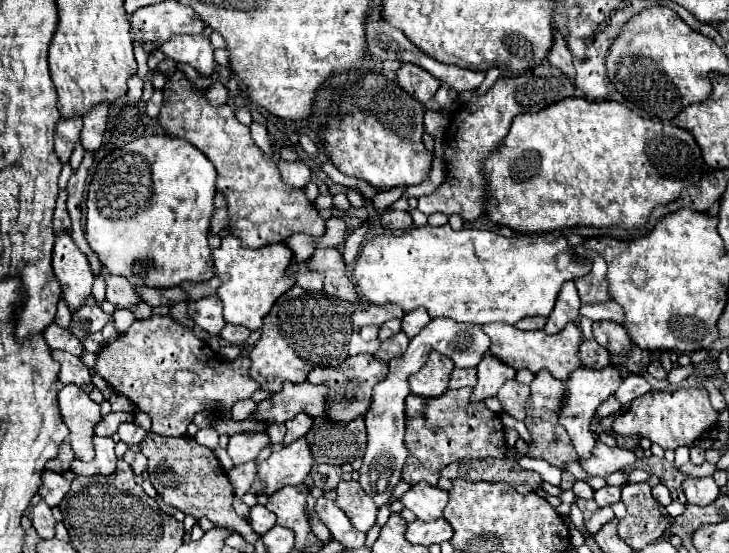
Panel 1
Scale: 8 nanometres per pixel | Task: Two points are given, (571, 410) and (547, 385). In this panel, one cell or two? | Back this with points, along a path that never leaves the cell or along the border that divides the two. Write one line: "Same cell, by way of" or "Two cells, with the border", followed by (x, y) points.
Two cells, with the border (565, 381), (565, 392), (562, 398), (562, 407), (558, 412), (558, 420), (570, 435), (578, 459)

